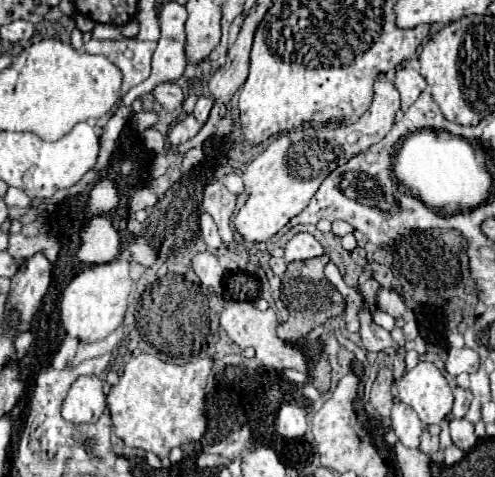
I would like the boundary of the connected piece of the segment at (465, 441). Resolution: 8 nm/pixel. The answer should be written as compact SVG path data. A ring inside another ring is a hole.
M465 418L461 420L451 420L451 438L453 438L453 444L461 450L471 450L477 442L477 436L473 432L473 424L467 422Z

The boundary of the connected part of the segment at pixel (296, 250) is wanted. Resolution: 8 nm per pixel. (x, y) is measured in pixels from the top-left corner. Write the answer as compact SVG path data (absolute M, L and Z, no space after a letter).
M299 232L295 234L287 246L285 246L285 262L293 262L293 260L309 260L309 258L317 258L323 254L321 244L309 234L309 232Z

